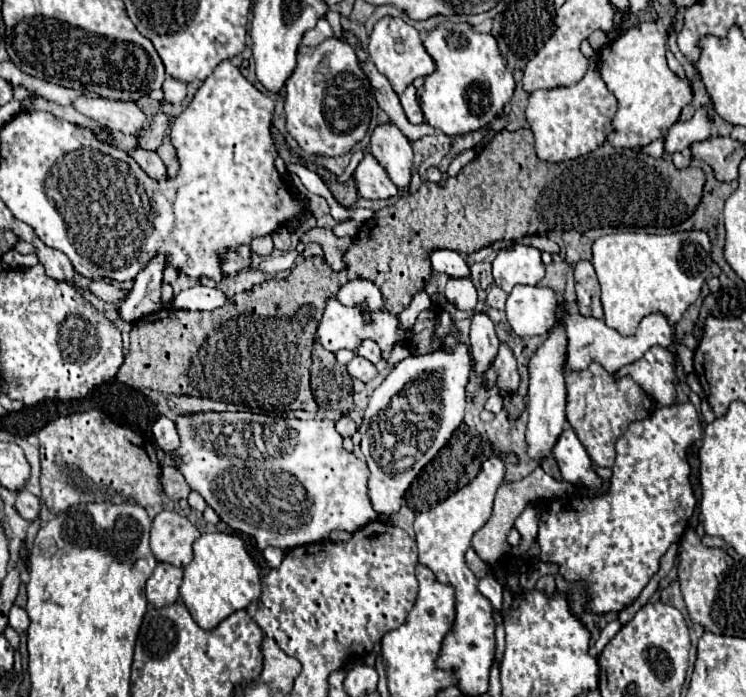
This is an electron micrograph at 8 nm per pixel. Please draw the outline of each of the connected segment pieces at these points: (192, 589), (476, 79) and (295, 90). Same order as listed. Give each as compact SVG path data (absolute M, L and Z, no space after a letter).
M205 533L193 543L193 561L185 567L181 585L181 599L187 605L191 617L201 629L213 629L231 613L245 609L251 601L261 597L259 571L245 551L243 541L229 533Z
M439 23L431 33L427 33L423 47L437 65L419 89L419 105L431 127L455 137L481 129L489 125L493 117L501 115L505 103L513 95L515 81L507 71L493 35L477 33L469 23Z
M331 37L317 47L299 47L297 67L285 81L287 131L309 155L335 157L359 143L371 121L373 93L349 43Z

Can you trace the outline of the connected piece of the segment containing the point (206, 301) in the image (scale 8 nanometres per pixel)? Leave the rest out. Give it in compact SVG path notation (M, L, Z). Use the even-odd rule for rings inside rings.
M197 283L195 287L191 287L187 291L181 291L173 299L173 305L175 305L175 309L199 309L199 311L209 309L211 311L211 309L221 307L225 301L227 301L227 297L219 287L209 289L209 287Z

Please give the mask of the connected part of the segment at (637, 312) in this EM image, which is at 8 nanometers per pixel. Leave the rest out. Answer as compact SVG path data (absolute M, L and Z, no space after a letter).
M681 231L669 235L649 235L649 233L615 233L599 237L591 251L593 251L593 267L601 285L601 303L605 311L605 323L623 333L635 333L639 321L651 313L663 313L669 323L677 323L683 311L699 297L701 285L711 277L711 239L703 231Z

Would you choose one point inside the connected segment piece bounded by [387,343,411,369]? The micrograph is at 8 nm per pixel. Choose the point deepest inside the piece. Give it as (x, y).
(400, 352)

